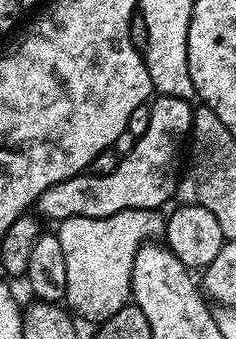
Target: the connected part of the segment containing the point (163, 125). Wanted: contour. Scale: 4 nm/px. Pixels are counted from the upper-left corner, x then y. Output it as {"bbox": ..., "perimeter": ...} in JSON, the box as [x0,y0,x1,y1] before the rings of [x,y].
{"bbox":[36,94,194,222],"perimeter":[[[157,94],[148,108],[148,129],[132,143],[131,150],[122,155],[112,173],[97,176],[89,172],[79,173],[73,178],[55,183],[36,200],[38,215],[62,222],[71,217],[111,217],[127,209],[162,209],[163,204],[175,195],[179,177],[177,150],[182,138],[184,141],[190,135],[194,107],[186,98]]]}

